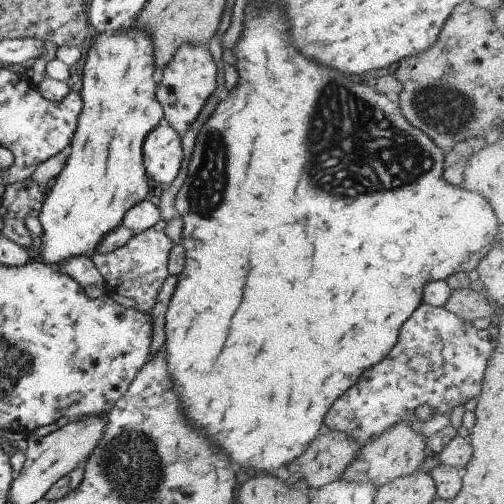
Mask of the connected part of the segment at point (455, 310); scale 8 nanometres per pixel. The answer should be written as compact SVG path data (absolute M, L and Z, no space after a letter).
M469 288L452 290L444 307L465 322L472 322L475 318L494 316L491 314L491 306L487 304L485 293L475 292Z

